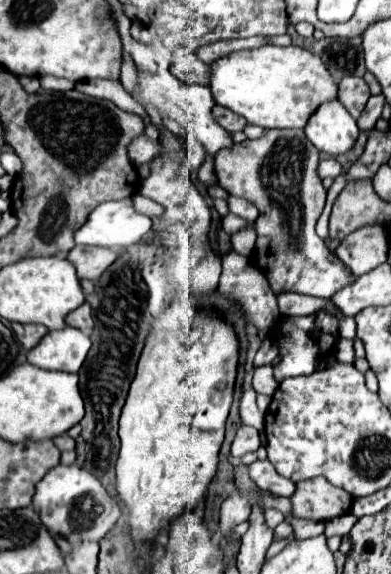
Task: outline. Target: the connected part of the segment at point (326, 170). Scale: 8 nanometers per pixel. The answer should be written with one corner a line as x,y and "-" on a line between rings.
328,158
328,160
322,160
322,162
320,162
320,166
318,166
318,174
320,174
320,178
326,178
326,176
336,178
338,174
342,174
342,166
340,166
338,160

